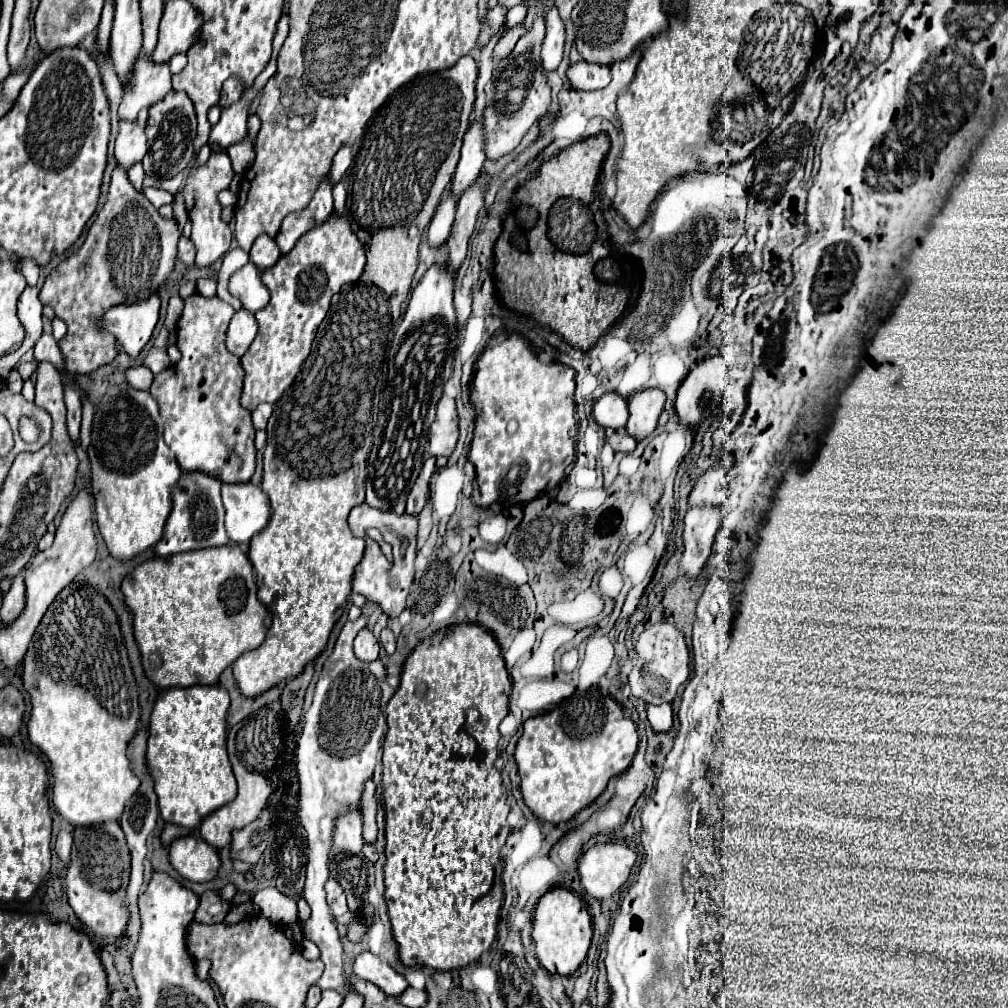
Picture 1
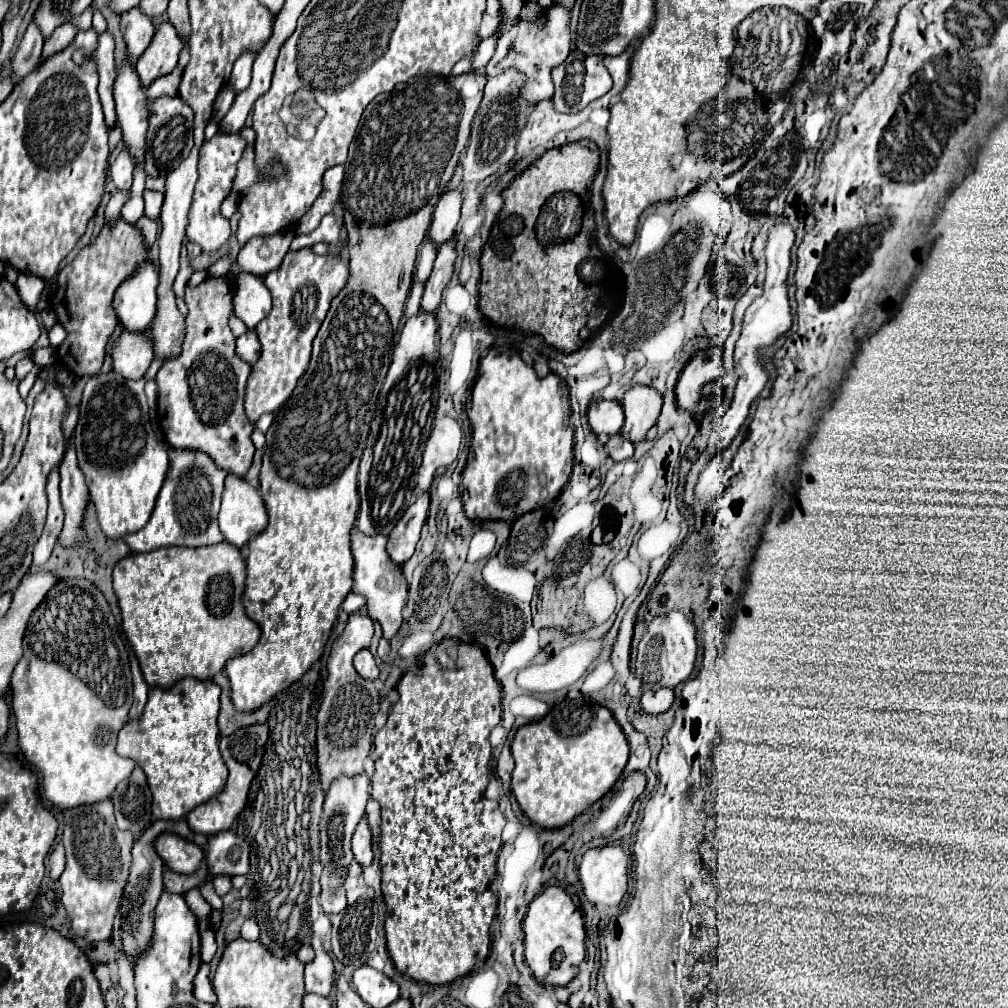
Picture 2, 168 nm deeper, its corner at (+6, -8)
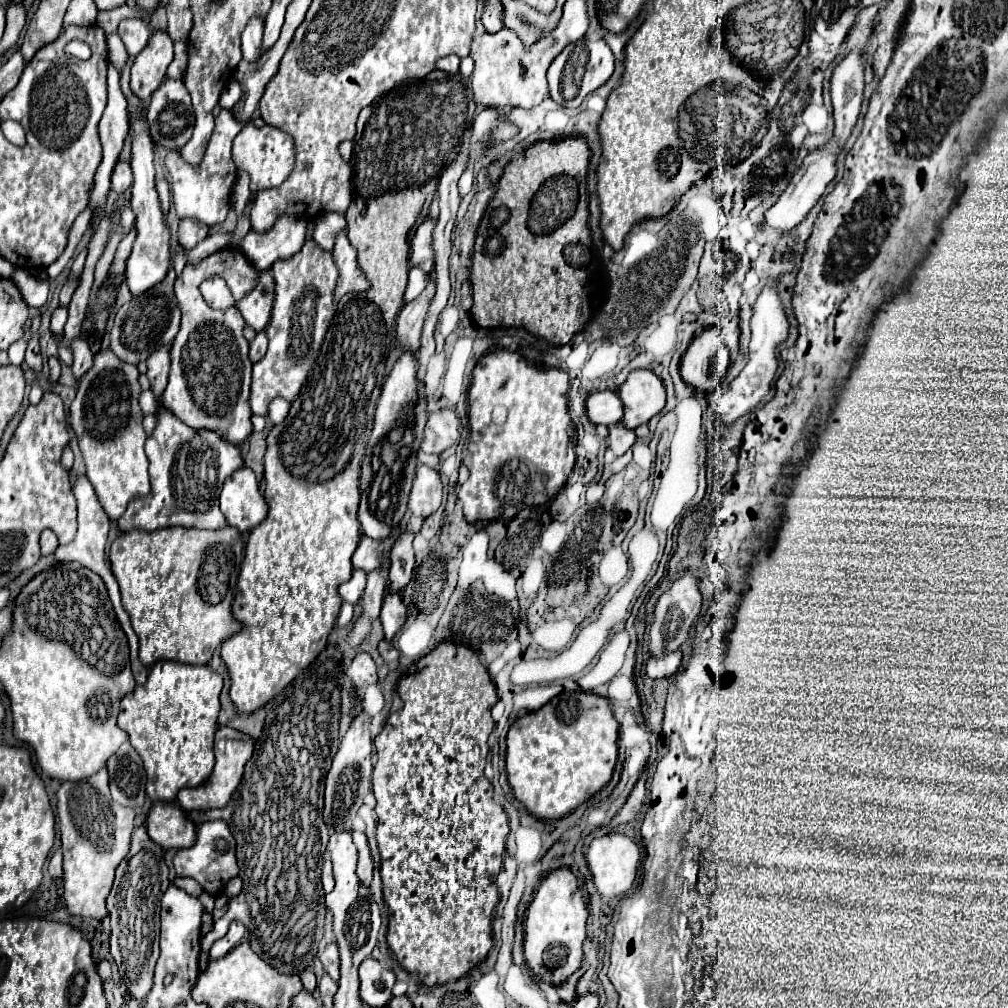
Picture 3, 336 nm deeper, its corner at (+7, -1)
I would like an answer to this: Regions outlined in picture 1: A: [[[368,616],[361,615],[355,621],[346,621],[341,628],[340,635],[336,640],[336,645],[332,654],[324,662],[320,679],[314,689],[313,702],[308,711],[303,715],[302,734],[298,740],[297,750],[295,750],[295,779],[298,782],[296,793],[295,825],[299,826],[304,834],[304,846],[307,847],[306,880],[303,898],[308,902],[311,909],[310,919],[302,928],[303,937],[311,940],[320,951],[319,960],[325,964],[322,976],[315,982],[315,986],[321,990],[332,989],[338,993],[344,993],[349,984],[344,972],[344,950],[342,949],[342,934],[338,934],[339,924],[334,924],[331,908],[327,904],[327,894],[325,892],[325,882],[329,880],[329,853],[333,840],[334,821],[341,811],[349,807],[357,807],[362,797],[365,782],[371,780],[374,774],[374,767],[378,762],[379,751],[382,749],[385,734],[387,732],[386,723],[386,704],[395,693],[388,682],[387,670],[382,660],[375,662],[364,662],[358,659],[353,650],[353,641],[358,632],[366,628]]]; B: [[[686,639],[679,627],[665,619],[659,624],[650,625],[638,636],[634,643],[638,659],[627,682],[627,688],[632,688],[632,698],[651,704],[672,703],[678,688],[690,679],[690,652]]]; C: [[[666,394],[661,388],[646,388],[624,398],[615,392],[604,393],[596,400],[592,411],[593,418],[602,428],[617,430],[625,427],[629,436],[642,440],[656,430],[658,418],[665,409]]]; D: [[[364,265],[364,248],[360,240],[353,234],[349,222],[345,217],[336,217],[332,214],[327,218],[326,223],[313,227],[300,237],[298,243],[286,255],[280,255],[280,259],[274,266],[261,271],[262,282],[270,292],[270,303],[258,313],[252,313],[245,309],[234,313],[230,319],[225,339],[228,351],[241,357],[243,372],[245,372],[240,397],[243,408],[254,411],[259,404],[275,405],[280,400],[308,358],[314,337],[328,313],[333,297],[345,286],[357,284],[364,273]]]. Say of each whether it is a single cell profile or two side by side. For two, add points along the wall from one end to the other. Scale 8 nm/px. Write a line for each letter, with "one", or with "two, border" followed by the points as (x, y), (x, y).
A: one
B: one
C: two, border (627, 398), (628, 416), (625, 427)
D: two, border (255, 313), (257, 331), (249, 347), (241, 357)

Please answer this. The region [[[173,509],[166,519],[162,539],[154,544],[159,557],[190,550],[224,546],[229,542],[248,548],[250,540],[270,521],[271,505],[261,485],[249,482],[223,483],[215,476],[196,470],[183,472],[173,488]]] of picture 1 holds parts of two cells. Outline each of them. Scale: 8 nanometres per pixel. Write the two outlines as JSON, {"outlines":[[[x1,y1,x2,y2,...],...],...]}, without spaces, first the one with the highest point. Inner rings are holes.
{"outlines":[[[204,471,183,472,173,488,173,509,166,519,162,539,154,544,159,557,173,556,190,550,224,546,231,542,225,529,225,508,221,498,222,481]],[[249,482,222,483,225,529,229,540,248,548,250,540,270,521,271,505,261,485]]]}

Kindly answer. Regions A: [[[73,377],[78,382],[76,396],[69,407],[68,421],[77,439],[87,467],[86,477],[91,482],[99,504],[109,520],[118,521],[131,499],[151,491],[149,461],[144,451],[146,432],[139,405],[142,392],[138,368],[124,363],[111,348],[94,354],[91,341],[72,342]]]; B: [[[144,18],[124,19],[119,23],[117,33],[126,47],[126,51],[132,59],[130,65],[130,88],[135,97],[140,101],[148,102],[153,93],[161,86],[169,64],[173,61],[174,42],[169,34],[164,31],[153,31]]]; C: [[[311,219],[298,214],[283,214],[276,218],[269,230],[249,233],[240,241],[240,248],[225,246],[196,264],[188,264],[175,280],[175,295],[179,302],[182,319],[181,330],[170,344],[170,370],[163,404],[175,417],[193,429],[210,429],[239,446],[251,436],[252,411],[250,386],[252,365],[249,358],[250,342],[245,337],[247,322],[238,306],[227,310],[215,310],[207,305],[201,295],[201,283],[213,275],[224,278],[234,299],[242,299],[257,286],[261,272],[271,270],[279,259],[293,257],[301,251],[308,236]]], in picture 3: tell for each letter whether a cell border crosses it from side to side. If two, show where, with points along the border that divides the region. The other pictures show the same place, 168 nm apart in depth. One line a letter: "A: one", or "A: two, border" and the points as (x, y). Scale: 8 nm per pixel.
A: two, border (95, 354), (92, 365), (77, 381)
B: two, border (153, 31), (148, 41), (132, 59)
C: two, border (240, 247), (243, 255), (260, 272)

